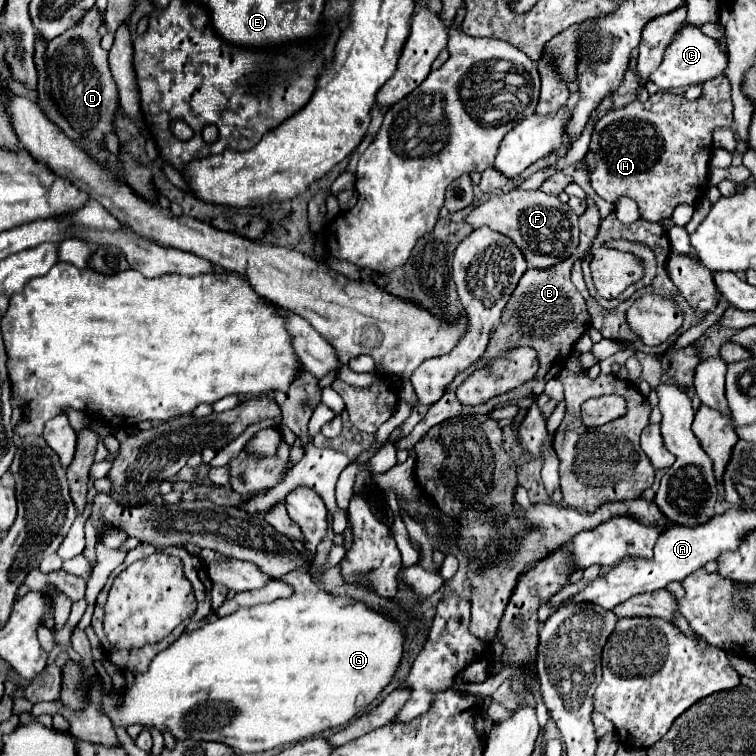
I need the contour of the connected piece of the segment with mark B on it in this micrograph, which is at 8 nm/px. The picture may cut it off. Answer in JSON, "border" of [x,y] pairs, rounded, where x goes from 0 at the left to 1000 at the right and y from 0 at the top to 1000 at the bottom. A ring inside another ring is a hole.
{"border":[[[775,259],[775,280],[767,286],[767,323],[762,328],[762,333],[749,344],[749,347],[741,347],[738,352],[730,352],[725,357],[709,357],[709,354],[698,354],[693,360],[693,365],[688,368],[683,384],[677,386],[677,394],[672,397],[667,413],[664,413],[664,421],[661,421],[661,429],[653,434],[651,444],[648,444],[648,455],[643,460],[643,471],[640,474],[651,474],[653,468],[664,468],[667,460],[683,460],[683,458],[701,458],[709,463],[712,468],[712,476],[714,476],[714,484],[712,484],[712,492],[709,497],[669,519],[669,521],[661,521],[651,529],[646,529],[643,534],[632,534],[632,537],[611,537],[606,529],[603,529],[603,513],[632,487],[632,481],[638,481],[640,474],[635,474],[630,481],[624,481],[624,487],[608,492],[603,497],[603,503],[590,513],[587,524],[574,534],[569,537],[569,542],[563,545],[561,556],[550,561],[550,566],[537,577],[532,579],[529,585],[524,585],[524,593],[526,595],[545,595],[558,579],[561,579],[561,571],[566,571],[566,566],[593,556],[595,550],[614,550],[614,548],[646,548],[651,540],[656,540],[659,534],[669,534],[672,529],[683,529],[683,526],[709,526],[717,521],[720,516],[720,508],[728,503],[728,500],[735,500],[735,495],[746,487],[746,479],[749,474],[754,471],[757,460],[759,460],[759,452],[780,434],[780,415],[775,410],[775,397],[772,392],[762,384],[762,378],[757,376],[754,370],[754,360],[757,360],[757,352],[762,349],[762,344],[767,344],[767,339],[775,339],[788,310],[791,310],[791,299],[794,299],[794,280],[791,280],[791,272],[788,267]]]}

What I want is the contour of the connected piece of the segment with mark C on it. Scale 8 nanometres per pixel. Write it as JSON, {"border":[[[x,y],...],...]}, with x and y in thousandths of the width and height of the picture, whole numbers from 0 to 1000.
{"border":[[[905,37],[881,63],[878,79],[870,93],[862,95],[860,106],[876,119],[886,116],[910,116],[915,111],[931,111],[947,101],[958,101],[963,90],[963,66],[952,61],[950,53],[934,48],[926,37]]]}

